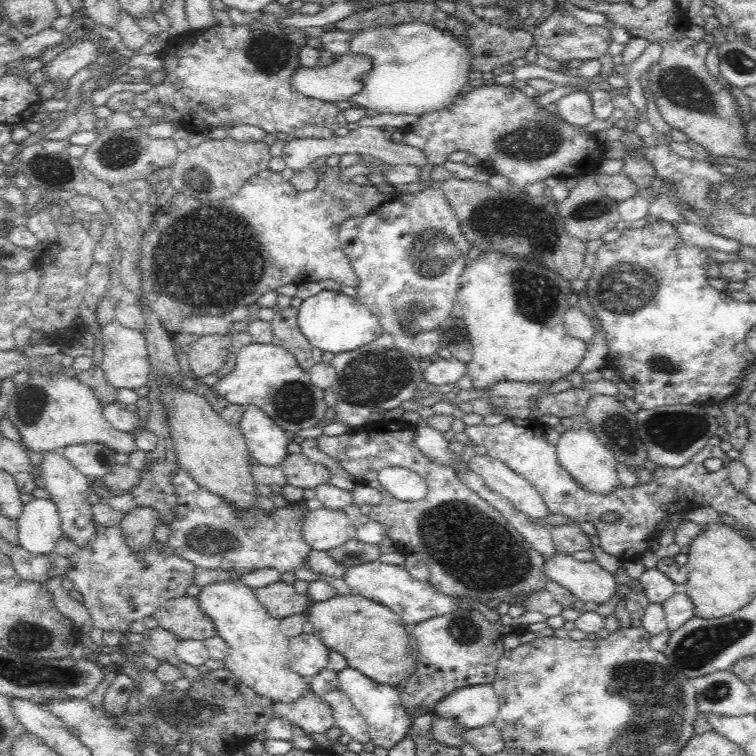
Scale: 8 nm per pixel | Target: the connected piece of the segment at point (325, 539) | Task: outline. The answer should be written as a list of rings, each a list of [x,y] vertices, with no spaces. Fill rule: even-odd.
[[[321,508],[307,512],[304,541],[316,551],[330,552],[356,540],[356,529],[343,510]]]

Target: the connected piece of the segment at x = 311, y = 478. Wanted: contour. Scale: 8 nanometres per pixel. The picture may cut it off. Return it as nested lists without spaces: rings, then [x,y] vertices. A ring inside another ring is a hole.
[[[302,453],[289,454],[280,465],[287,484],[304,490],[328,483],[331,477],[327,466],[310,460]]]

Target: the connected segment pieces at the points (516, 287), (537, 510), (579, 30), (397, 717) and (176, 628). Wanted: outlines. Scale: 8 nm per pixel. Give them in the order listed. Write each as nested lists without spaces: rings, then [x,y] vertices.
[[[484,252],[481,253],[474,260],[469,261],[463,273],[460,275],[459,291],[457,292],[457,308],[462,310],[462,320],[466,323],[469,341],[471,342],[473,354],[470,362],[467,363],[467,373],[473,382],[473,388],[491,388],[500,381],[516,381],[516,382],[556,382],[564,378],[566,374],[574,373],[579,364],[582,363],[587,352],[587,346],[584,341],[574,338],[566,332],[563,320],[565,312],[568,310],[568,294],[571,289],[571,281],[566,280],[557,272],[551,270],[547,266],[530,260],[529,258],[522,258],[516,254],[504,254],[503,252]]]
[[[476,454],[467,465],[490,490],[507,498],[528,517],[544,518],[549,514],[540,493],[524,477],[508,468],[505,462],[487,454]]]
[[[556,9],[552,15],[540,21],[533,30],[533,42],[542,55],[550,60],[564,64],[572,60],[600,60],[608,54],[608,48],[613,40],[610,31],[604,25],[588,26],[582,23],[573,14],[564,16]]]
[[[349,666],[337,672],[337,678],[339,690],[346,694],[360,716],[367,722],[371,741],[377,747],[392,748],[396,742],[400,742],[406,734],[409,734],[412,719],[408,717],[408,712],[403,707],[400,697],[402,692],[399,688],[388,684],[379,684]]]
[[[184,596],[160,608],[153,616],[159,627],[168,630],[180,640],[206,640],[216,635],[212,620],[202,609],[196,597]]]

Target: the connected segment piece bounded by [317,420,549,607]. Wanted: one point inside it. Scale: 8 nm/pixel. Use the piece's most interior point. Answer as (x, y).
(473, 552)

